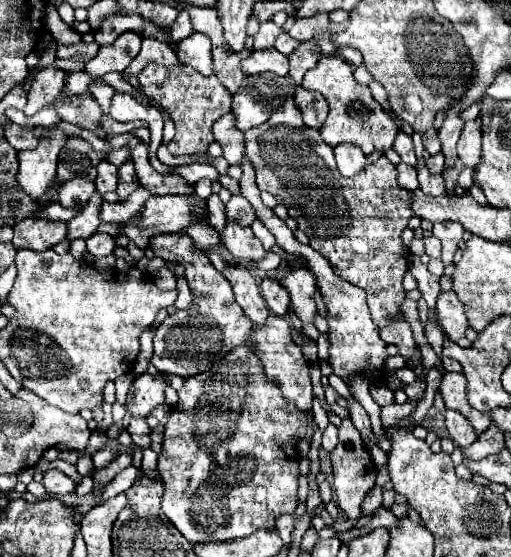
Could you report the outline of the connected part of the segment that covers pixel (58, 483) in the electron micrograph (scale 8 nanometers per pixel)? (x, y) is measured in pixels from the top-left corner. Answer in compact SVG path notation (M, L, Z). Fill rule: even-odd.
M60 470L44 472L42 484L44 484L48 494L72 494L76 490L76 484L66 474L62 474Z

